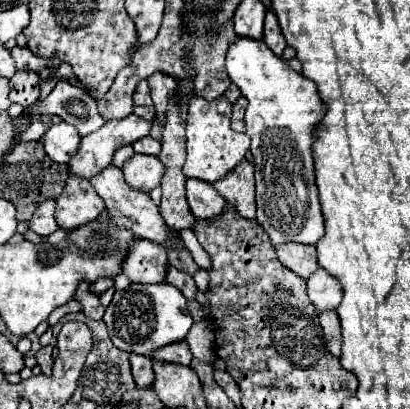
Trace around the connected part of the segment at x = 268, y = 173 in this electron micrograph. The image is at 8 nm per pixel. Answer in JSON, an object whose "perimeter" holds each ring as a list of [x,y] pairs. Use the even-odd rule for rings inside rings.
{"perimeter":[[[238,36],[226,56],[226,70],[230,80],[242,90],[248,98],[246,108],[246,134],[252,138],[250,152],[254,154],[256,170],[256,220],[268,232],[272,246],[296,242],[296,244],[316,244],[324,236],[324,218],[320,212],[318,190],[314,184],[314,160],[312,160],[312,142],[314,126],[324,114],[324,104],[316,92],[316,84],[304,78],[300,72],[292,70],[282,58],[272,54],[262,40]]]}

